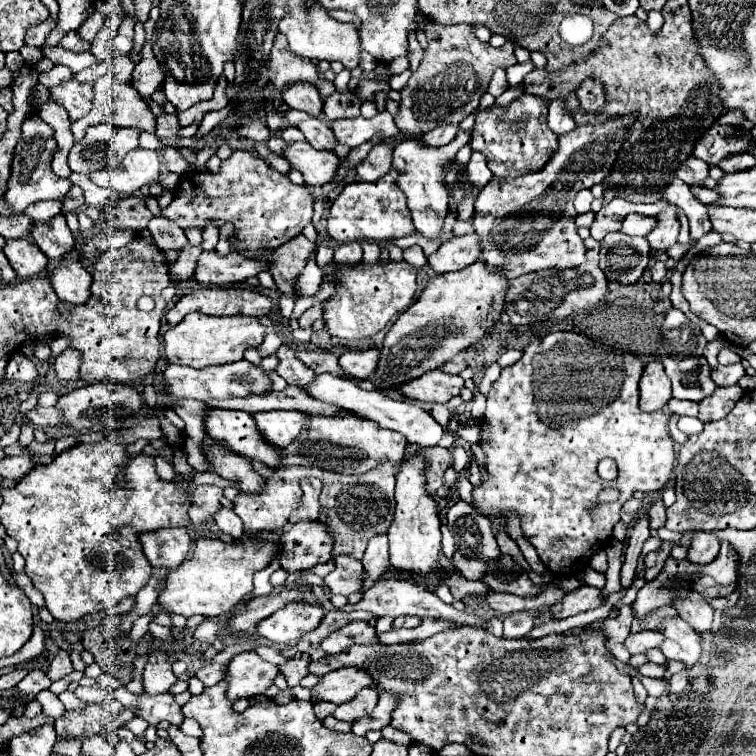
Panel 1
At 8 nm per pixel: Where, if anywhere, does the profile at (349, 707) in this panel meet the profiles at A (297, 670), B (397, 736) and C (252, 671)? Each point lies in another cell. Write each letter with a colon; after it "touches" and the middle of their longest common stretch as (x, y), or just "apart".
A: apart
B: apart
C: apart

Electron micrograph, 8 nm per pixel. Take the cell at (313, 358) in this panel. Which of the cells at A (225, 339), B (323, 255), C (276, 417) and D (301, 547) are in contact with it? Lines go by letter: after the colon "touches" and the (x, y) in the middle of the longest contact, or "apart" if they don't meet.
A: apart
B: apart
C: apart
D: apart

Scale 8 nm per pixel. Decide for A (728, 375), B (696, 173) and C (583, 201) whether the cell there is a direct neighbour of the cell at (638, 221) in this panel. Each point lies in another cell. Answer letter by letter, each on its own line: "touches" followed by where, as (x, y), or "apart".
A: apart
B: apart
C: apart

